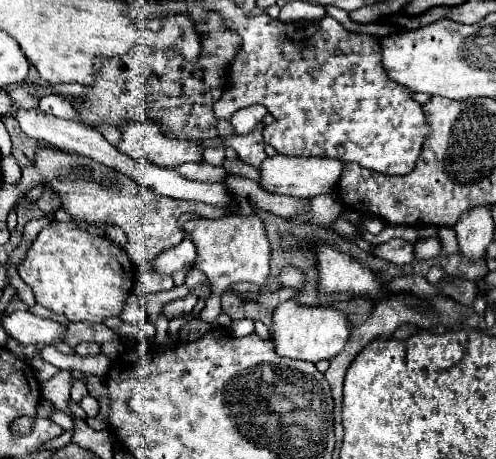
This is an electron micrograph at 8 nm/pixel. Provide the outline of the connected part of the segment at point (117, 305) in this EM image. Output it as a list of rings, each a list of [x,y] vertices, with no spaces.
[[[57,220],[39,232],[37,240],[27,250],[27,258],[19,264],[19,276],[33,290],[37,304],[65,314],[69,322],[103,322],[107,316],[119,316],[125,306],[125,298],[133,288],[133,274],[133,264],[117,244],[107,238],[93,236],[75,224],[63,224]]]

